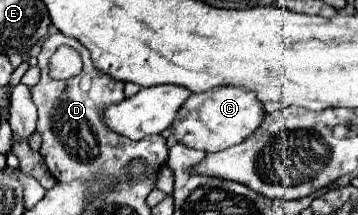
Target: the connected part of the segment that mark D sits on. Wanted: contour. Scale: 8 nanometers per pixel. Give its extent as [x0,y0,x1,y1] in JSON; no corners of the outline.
[31,33,167,185]

